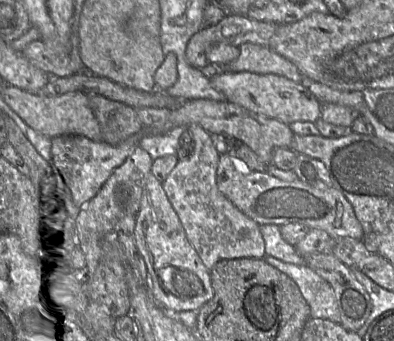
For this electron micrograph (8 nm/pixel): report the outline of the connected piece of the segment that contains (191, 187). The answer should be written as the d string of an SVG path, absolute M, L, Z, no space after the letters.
M190 124L186 129L194 141L194 151L188 158L178 161L163 183L163 189L179 217L187 239L209 271L222 260L264 258L266 256L265 242L260 232L260 225L241 212L217 187L216 171L220 155L222 154L220 140L205 131L198 124Z

